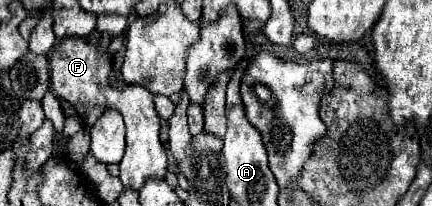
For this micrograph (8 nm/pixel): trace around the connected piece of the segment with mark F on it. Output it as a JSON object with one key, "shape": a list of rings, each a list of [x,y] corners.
{"shape":[[[68,37],[68,39],[62,39],[58,43],[56,49],[52,49],[50,53],[50,81],[52,81],[52,89],[56,91],[58,97],[66,99],[68,103],[72,103],[80,115],[80,119],[84,121],[86,127],[94,125],[96,119],[108,111],[108,109],[116,109],[122,113],[124,117],[124,123],[126,123],[126,153],[124,153],[124,159],[120,161],[120,181],[124,183],[124,187],[128,189],[140,189],[144,185],[144,181],[148,177],[164,177],[166,173],[166,151],[160,143],[160,117],[154,109],[154,103],[152,103],[152,93],[148,93],[148,89],[140,87],[140,85],[128,85],[126,89],[114,89],[110,87],[110,77],[112,73],[112,57],[106,53],[106,51],[100,51],[98,49],[98,43],[92,43],[92,41],[86,41],[86,39],[74,39],[74,37]]]}

